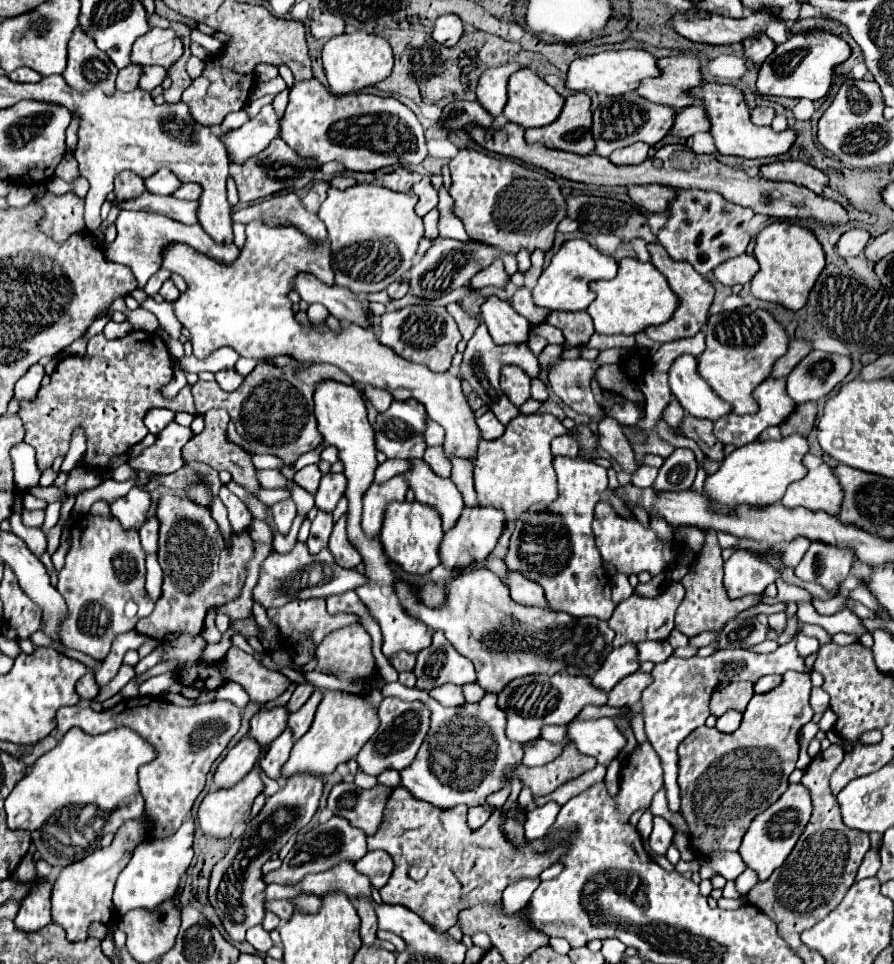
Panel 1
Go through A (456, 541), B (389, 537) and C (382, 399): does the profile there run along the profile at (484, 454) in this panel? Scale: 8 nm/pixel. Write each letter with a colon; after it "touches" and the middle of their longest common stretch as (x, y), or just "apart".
A: touches (494, 507)
B: apart
C: apart

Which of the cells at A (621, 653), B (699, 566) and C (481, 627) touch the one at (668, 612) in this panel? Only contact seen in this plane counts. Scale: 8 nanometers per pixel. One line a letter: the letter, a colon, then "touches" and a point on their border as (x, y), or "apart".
A: touches (624, 644)
B: touches (680, 604)
C: touches (613, 632)

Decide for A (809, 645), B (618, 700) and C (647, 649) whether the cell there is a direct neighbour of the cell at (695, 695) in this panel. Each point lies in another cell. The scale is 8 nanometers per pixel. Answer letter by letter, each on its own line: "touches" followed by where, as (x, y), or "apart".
A: touches (797, 649)
B: touches (646, 688)
C: touches (663, 661)

